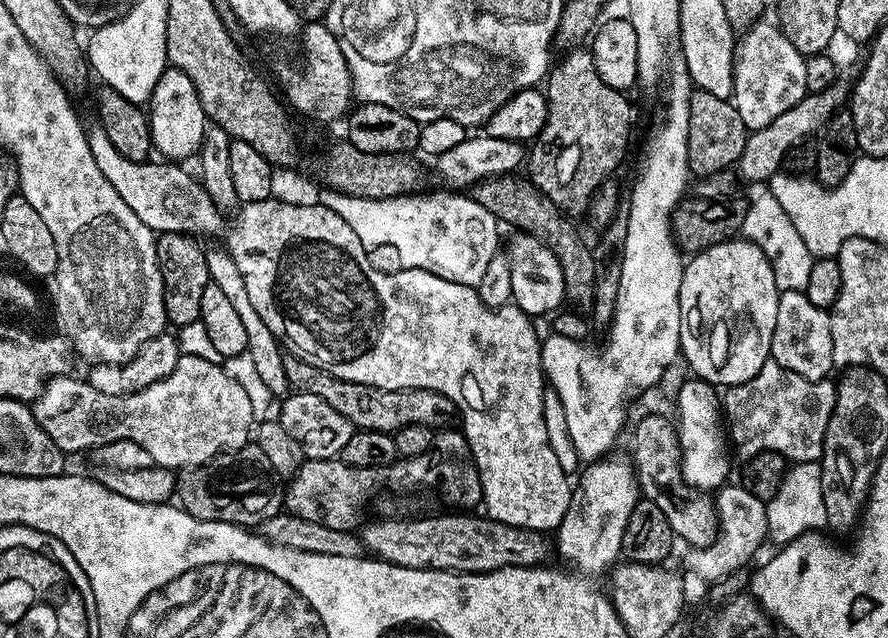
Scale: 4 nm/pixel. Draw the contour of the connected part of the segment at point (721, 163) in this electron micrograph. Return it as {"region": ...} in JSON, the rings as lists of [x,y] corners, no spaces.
{"region":[[[699,90],[693,93],[688,96],[688,105],[690,105],[688,171],[696,178],[727,173],[727,168],[731,164],[733,167],[739,161],[750,132],[744,128],[731,99],[714,98],[714,94]]]}

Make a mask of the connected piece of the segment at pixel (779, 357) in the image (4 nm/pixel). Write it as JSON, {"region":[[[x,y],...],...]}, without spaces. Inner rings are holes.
{"region":[[[804,291],[781,292],[772,339],[771,359],[774,363],[807,380],[822,380],[829,375],[836,348],[837,341],[832,339],[831,315],[825,309],[814,306]]]}

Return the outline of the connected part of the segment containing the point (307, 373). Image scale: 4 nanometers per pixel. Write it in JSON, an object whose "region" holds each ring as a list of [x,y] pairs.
{"region":[[[290,354],[284,356],[284,369],[289,385],[295,391],[314,394],[314,398],[322,398],[322,402],[326,402],[326,406],[330,406],[342,419],[348,421],[353,429],[393,434],[402,427],[421,424],[433,430],[440,430],[446,427],[452,419],[457,419],[456,403],[439,392],[431,392],[428,389],[391,392],[374,386],[355,384],[349,380],[340,380],[337,376],[331,376],[303,358],[292,356]]]}

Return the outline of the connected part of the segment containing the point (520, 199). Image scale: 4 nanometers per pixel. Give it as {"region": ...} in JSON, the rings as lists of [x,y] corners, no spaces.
{"region":[[[511,173],[503,174],[491,179],[484,179],[471,185],[468,189],[468,195],[472,200],[478,202],[488,213],[497,219],[499,223],[504,223],[514,226],[513,229],[517,231],[527,232],[534,236],[536,240],[540,240],[544,246],[547,247],[560,262],[562,274],[565,278],[565,290],[567,292],[567,301],[574,304],[573,307],[582,308],[578,306],[589,307],[594,298],[595,286],[595,270],[592,248],[589,243],[586,244],[580,238],[577,228],[569,221],[571,220],[565,213],[560,211],[560,208],[554,206],[550,198],[542,195],[541,192],[534,187],[531,180],[522,174]]]}

